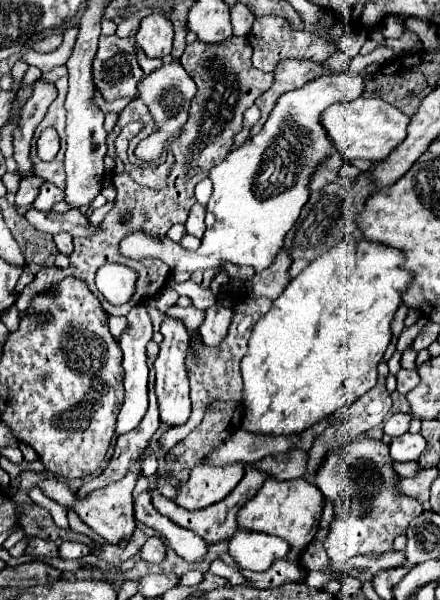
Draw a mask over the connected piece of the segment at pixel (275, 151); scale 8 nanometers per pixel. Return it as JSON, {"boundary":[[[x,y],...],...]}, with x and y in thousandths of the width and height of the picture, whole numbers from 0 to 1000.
{"boundary":[[[791,120],[741,123],[741,127],[727,127],[727,130],[695,137],[686,147],[673,147],[673,150],[641,157],[627,167],[627,177],[623,177],[609,203],[595,210],[595,217],[582,227],[564,230],[545,247],[527,250],[495,277],[486,277],[477,283],[477,300],[486,307],[486,320],[473,333],[473,343],[482,347],[491,370],[486,370],[482,380],[468,380],[459,407],[455,407],[450,417],[414,413],[409,403],[395,403],[377,390],[373,393],[345,393],[327,383],[305,383],[305,387],[295,387],[277,397],[273,423],[282,423],[286,430],[300,430],[300,433],[359,430],[391,453],[409,453],[409,450],[445,453],[445,450],[459,450],[459,447],[500,447],[514,437],[536,440],[536,443],[573,443],[582,453],[605,450],[623,437],[627,423],[636,420],[645,390],[655,390],[655,383],[668,377],[686,343],[700,337],[709,290],[764,250],[759,240],[750,237],[736,210],[727,207],[732,190],[759,170],[795,170],[795,167],[818,163],[818,157],[827,153],[823,130],[827,130],[827,120],[809,123],[809,127],[800,127]]]}

